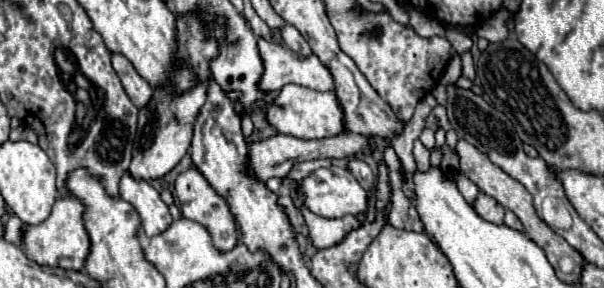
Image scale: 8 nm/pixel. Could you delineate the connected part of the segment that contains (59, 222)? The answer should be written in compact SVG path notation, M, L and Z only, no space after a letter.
M58 196L50 216L36 226L22 228L22 250L24 254L44 266L58 266L66 270L82 270L82 260L86 260L86 252L90 250L90 240L86 236L86 228L82 224L82 204L70 196Z

